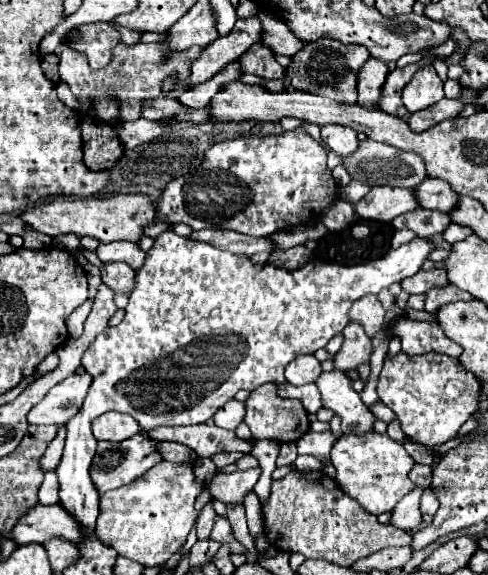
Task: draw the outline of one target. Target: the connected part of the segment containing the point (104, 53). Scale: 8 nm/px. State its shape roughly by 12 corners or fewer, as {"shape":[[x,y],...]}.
{"shape":[[109,22],[77,26],[69,48],[85,54],[91,70],[111,62],[121,42]]}

